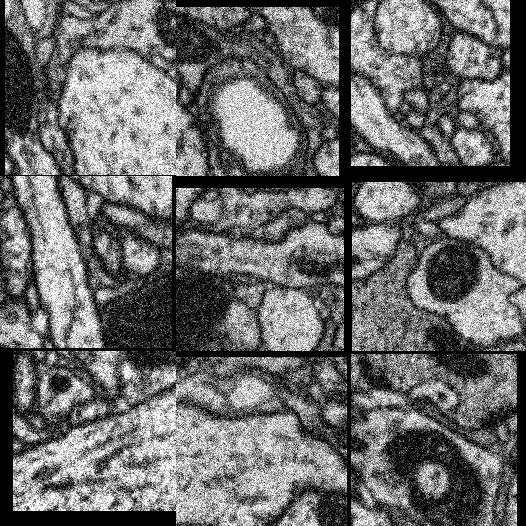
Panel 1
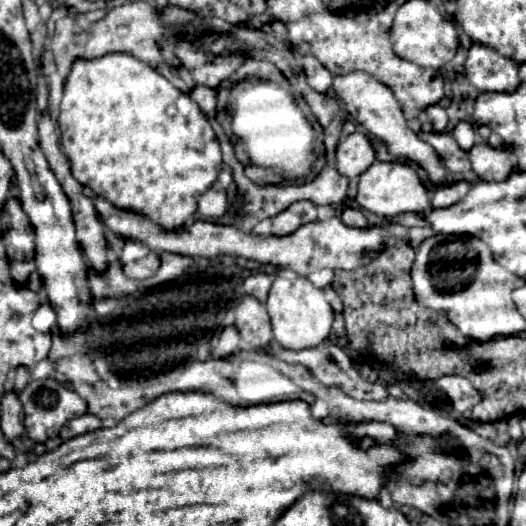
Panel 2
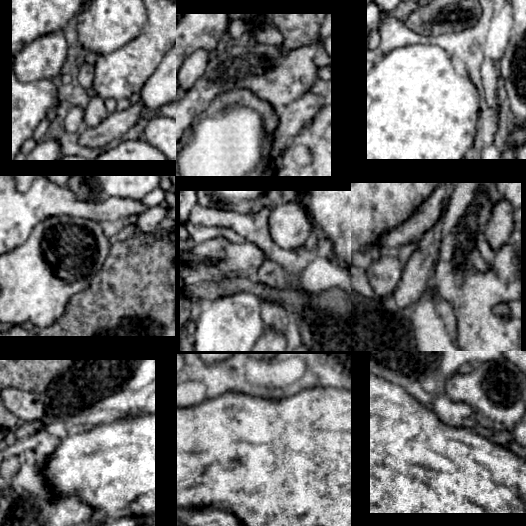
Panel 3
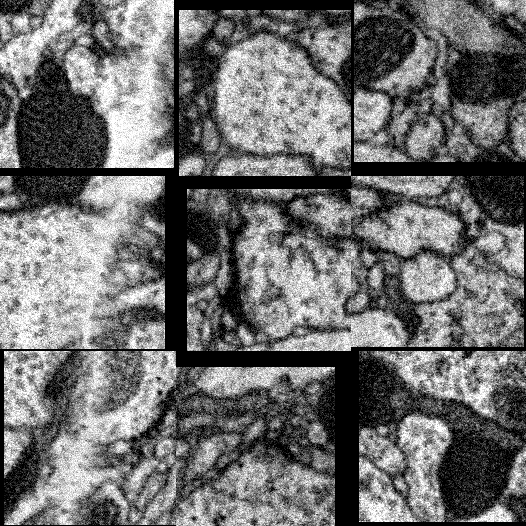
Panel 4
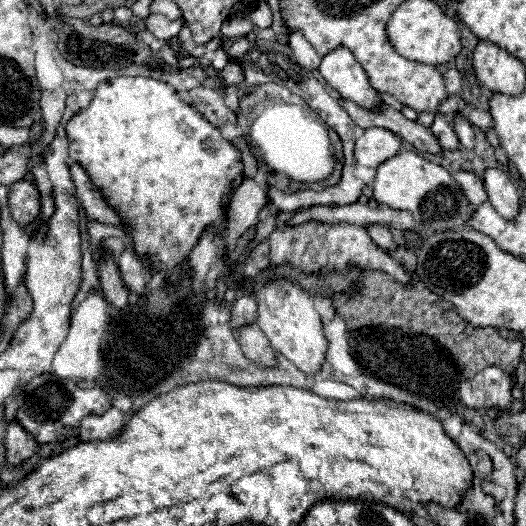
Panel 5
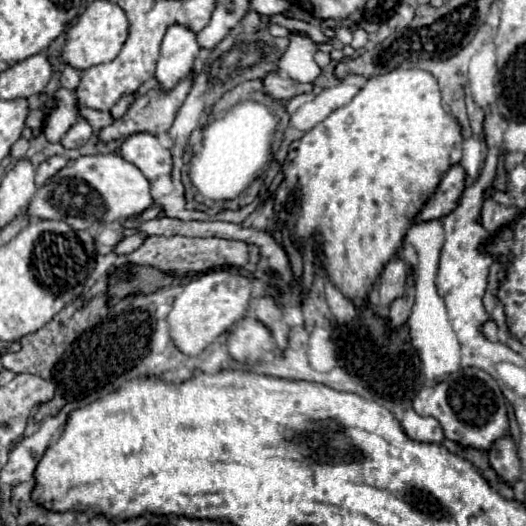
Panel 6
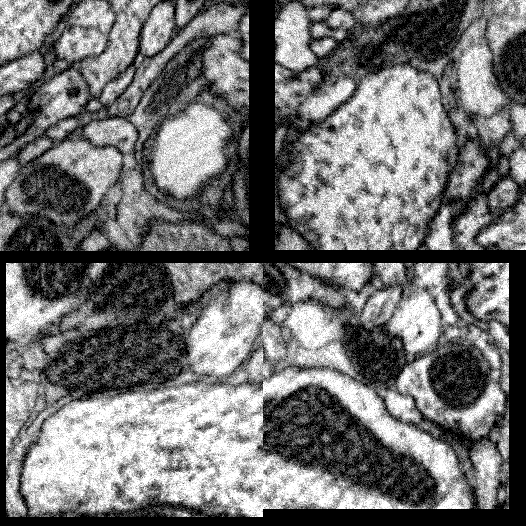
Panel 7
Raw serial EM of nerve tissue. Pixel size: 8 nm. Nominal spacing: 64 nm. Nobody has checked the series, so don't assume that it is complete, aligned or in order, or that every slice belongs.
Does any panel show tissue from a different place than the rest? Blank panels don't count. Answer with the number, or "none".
4

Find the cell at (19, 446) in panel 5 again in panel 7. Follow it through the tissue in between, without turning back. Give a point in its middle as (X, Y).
(487, 462)

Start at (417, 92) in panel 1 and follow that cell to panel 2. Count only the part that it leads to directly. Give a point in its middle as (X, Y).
(437, 116)

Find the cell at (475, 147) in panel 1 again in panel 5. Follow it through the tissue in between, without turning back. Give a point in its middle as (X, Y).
(500, 190)

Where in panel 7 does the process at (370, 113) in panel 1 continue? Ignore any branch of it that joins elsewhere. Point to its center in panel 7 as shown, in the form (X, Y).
(159, 29)

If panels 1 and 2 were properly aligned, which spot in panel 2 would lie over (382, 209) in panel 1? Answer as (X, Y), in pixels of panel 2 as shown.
(381, 202)

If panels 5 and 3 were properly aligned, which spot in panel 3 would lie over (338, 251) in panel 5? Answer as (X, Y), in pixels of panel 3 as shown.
(187, 271)

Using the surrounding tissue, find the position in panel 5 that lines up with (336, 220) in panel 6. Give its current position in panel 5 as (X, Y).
(187, 231)

